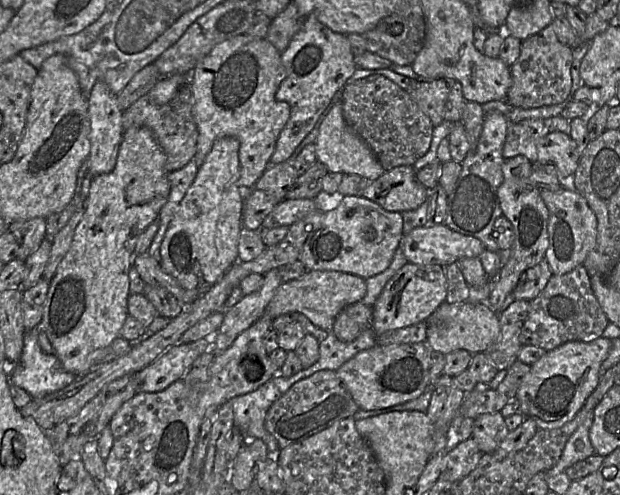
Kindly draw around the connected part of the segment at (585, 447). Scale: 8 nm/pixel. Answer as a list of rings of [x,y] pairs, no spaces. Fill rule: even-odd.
[[[590,410],[584,420],[566,442],[558,463],[546,473],[563,473],[573,464],[595,454],[595,450],[589,438],[589,430],[591,428],[592,422],[593,411]]]

